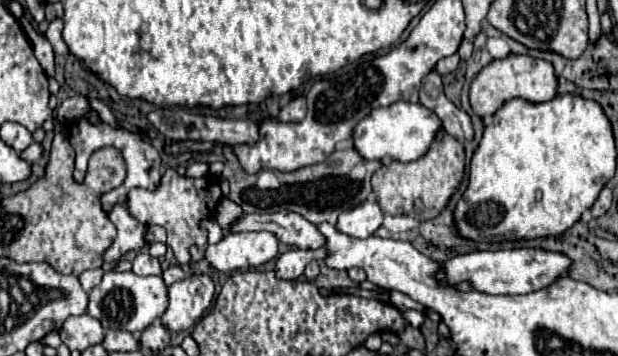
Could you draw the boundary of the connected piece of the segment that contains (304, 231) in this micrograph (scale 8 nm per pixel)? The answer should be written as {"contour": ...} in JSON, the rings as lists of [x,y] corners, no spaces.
{"contour":[[[278,211],[278,213],[252,213],[238,217],[230,229],[230,233],[242,231],[268,231],[274,233],[280,243],[294,245],[300,249],[316,249],[324,245],[324,237],[302,215],[292,211]]]}

